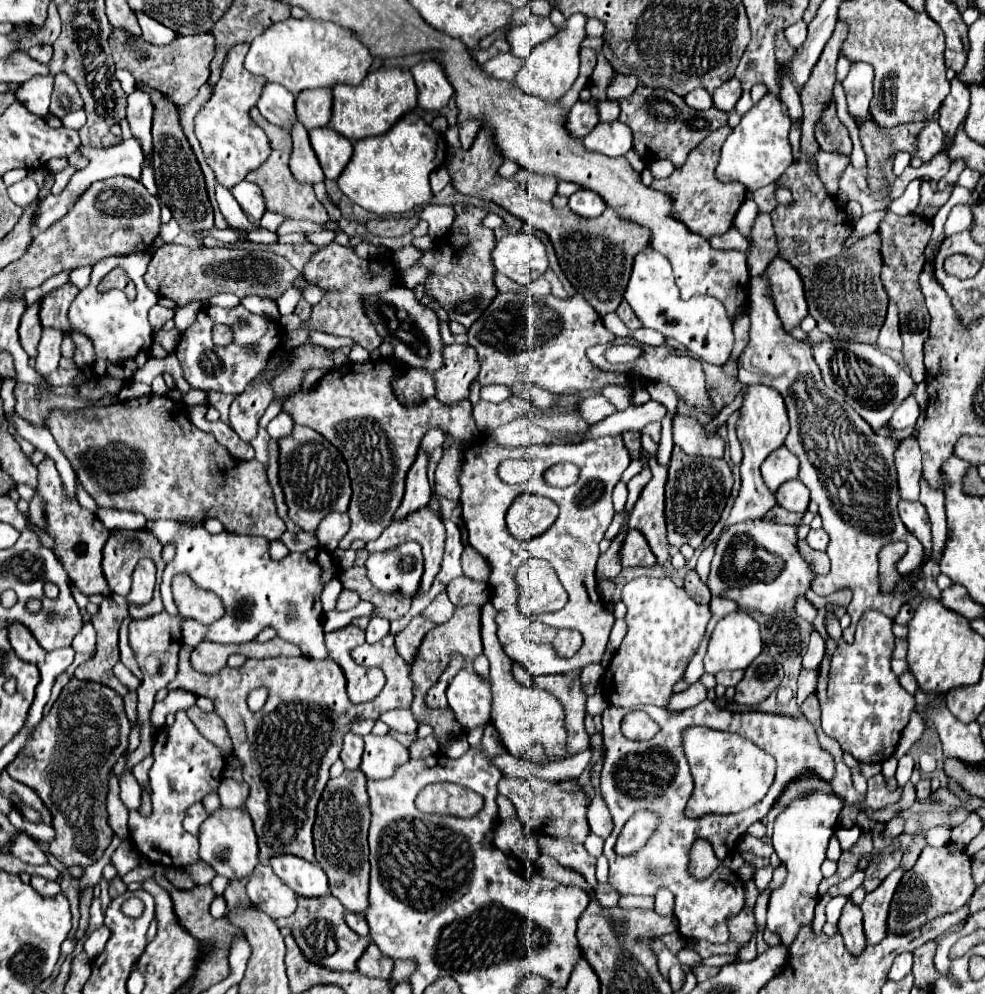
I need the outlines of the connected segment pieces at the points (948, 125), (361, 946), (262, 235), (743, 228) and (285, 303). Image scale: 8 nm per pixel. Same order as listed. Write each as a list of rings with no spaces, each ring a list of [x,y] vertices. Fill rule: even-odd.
[[[953,79],[951,93],[945,97],[939,117],[939,125],[943,127],[943,135],[947,137],[947,151],[953,145],[955,133],[959,125],[965,121],[967,111],[969,111],[969,85]]]
[[[299,897],[299,909],[295,915],[283,917],[277,921],[277,927],[289,927],[297,945],[301,947],[303,955],[309,961],[315,961],[317,965],[335,969],[335,971],[357,971],[357,959],[363,955],[367,945],[371,943],[369,937],[359,937],[353,933],[345,919],[343,905],[333,897]]]
[[[263,227],[255,229],[247,233],[247,239],[253,243],[275,243],[277,241],[277,233],[269,233]]]
[[[747,199],[747,201],[741,205],[741,209],[739,209],[739,213],[737,213],[733,225],[735,225],[735,227],[737,227],[737,229],[747,237],[747,233],[749,233],[753,221],[755,221],[755,217],[757,217],[757,213],[759,213],[759,209],[757,209],[755,201]]]
[[[291,289],[291,291],[283,293],[283,297],[281,297],[281,299],[277,299],[279,313],[281,313],[281,315],[291,315],[299,299],[301,299],[301,297],[299,297],[299,293],[295,293],[295,289]]]

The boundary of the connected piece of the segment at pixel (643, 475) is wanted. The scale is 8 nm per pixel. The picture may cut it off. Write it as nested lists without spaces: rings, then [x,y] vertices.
[[[641,457],[641,461],[645,463],[645,469],[643,469],[639,475],[635,475],[635,477],[627,483],[627,489],[629,489],[629,499],[627,499],[625,511],[631,511],[631,509],[633,509],[633,505],[635,505],[637,497],[641,495],[643,487],[651,481],[651,469],[649,469],[649,465],[647,465],[647,459],[645,459],[645,457]]]

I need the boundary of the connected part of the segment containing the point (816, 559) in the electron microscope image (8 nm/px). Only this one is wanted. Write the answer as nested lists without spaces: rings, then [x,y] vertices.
[[[805,539],[798,541],[798,549],[802,554],[804,560],[809,561],[815,571],[815,575],[827,575],[830,570],[830,559],[825,551],[817,551],[811,549],[808,543],[805,543]]]

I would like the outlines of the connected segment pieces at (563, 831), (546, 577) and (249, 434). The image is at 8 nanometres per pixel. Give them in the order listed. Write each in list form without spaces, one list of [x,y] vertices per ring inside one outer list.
[[[503,777],[499,781],[499,793],[505,795],[517,809],[517,817],[523,823],[523,829],[527,833],[541,833],[541,835],[551,835],[551,837],[573,837],[579,843],[585,841],[589,833],[587,825],[587,803],[583,791],[577,795],[565,793],[557,787],[557,783],[545,783],[541,779],[533,781],[523,781],[519,777]]]
[[[525,561],[519,567],[519,587],[519,611],[523,615],[559,611],[567,603],[567,593],[563,585],[559,585],[559,579],[547,561]]]
[[[271,381],[247,385],[243,395],[235,397],[229,411],[229,425],[243,441],[251,441],[255,437],[257,422],[273,401],[273,397],[275,391],[271,387]]]

